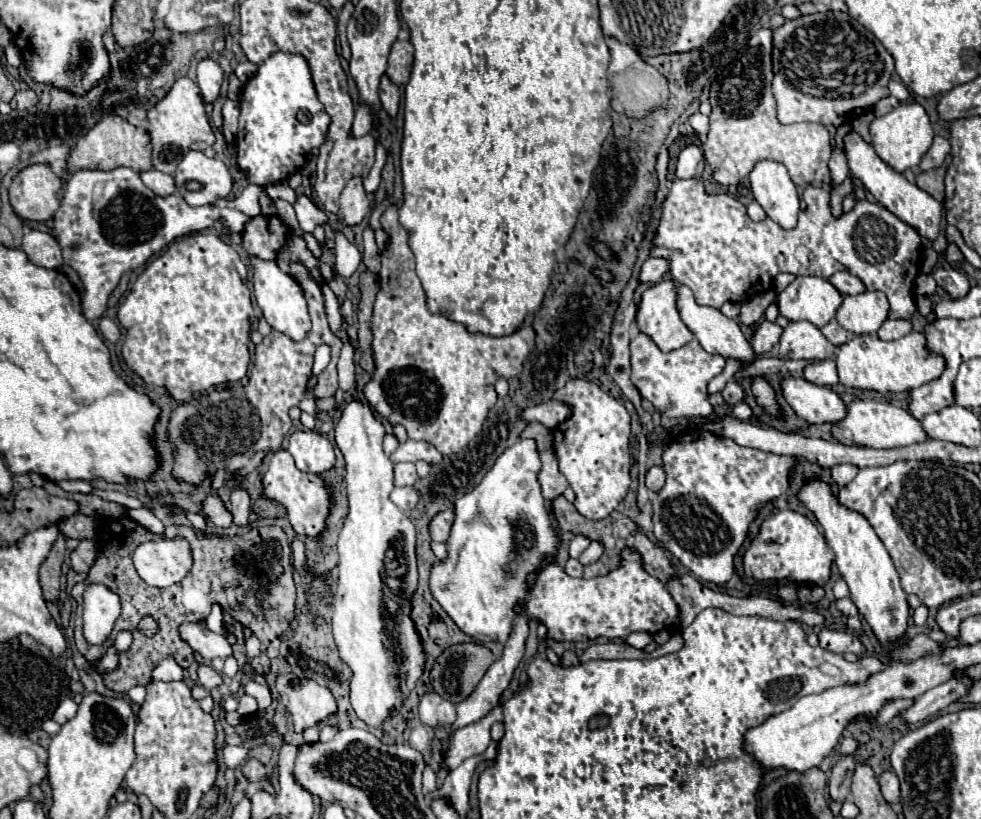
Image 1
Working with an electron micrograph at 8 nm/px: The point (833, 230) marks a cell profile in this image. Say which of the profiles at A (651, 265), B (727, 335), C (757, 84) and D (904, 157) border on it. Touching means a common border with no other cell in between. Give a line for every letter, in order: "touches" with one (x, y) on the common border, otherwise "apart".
A: touches (665, 259)
B: touches (695, 298)
C: touches (816, 185)
D: apart

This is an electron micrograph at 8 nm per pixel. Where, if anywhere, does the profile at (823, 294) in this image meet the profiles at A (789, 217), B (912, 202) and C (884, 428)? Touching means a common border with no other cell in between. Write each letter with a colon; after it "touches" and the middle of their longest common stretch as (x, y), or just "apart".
A: apart
B: apart
C: apart

